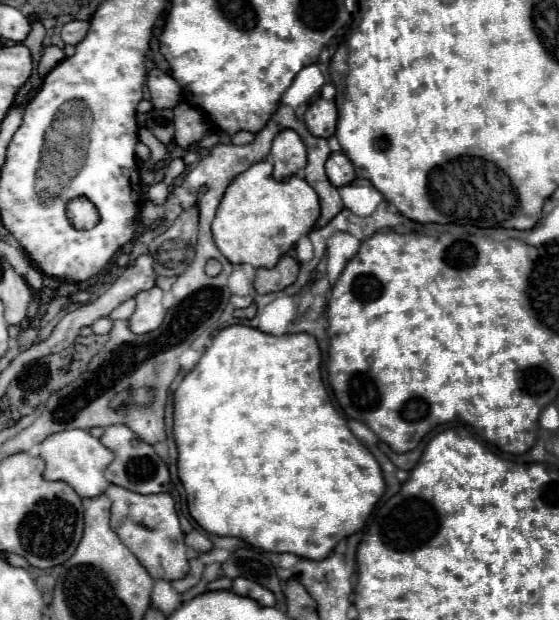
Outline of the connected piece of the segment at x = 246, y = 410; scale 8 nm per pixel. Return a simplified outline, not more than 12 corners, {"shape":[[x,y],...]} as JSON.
{"shape":[[223,328],[173,396],[195,522],[323,560],[385,492],[311,334]]}

